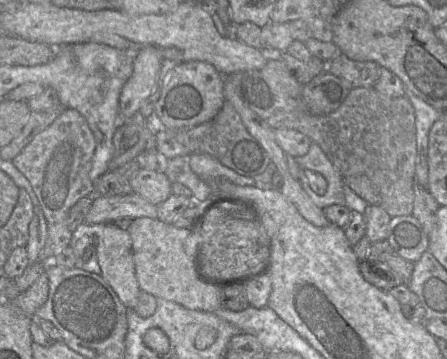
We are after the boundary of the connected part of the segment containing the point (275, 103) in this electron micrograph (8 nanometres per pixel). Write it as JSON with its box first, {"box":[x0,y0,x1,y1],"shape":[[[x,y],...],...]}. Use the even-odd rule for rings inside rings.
{"box":[227,60,417,216],"shape":[[[267,60],[266,64],[257,70],[247,70],[232,73],[227,76],[228,79],[235,85],[237,94],[241,97],[244,103],[254,111],[260,118],[262,118],[267,124],[269,124],[273,129],[294,129],[301,132],[310,138],[312,142],[317,143],[321,149],[324,151],[326,156],[332,162],[334,167],[339,171],[341,176],[348,177],[353,175],[365,175],[367,176],[372,184],[379,190],[381,196],[381,206],[389,216],[410,216],[413,213],[414,206],[414,185],[415,185],[415,168],[416,168],[416,155],[417,155],[417,141],[416,141],[416,128],[415,128],[415,112],[414,107],[411,104],[410,100],[406,96],[401,96],[397,98],[387,97],[379,93],[373,86],[371,87],[357,87],[353,88],[341,106],[334,112],[327,115],[312,115],[307,110],[307,107],[302,99],[302,89],[303,86],[299,83],[296,78],[292,75],[290,70],[287,68],[285,63],[282,60]]]}

